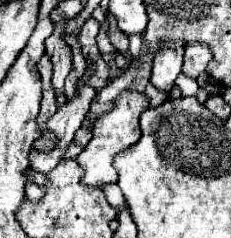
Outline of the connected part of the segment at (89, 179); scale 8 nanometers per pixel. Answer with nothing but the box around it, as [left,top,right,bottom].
[76,91,150,187]

